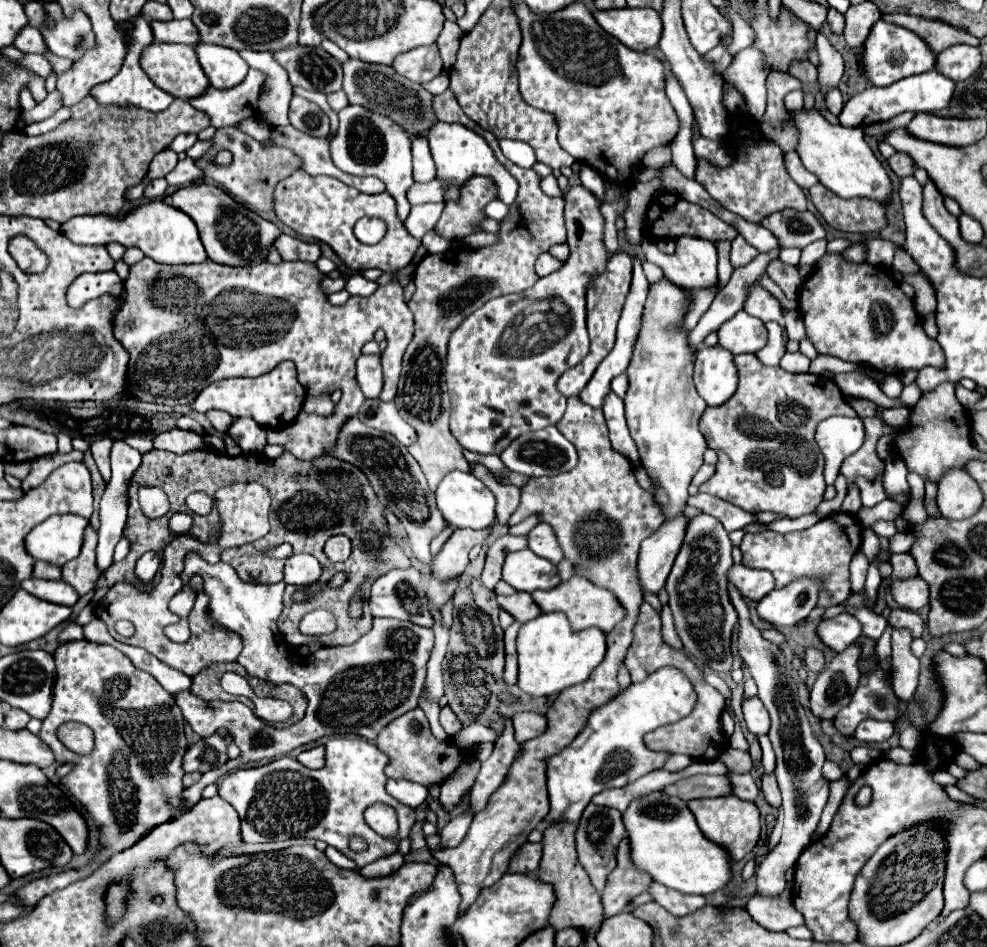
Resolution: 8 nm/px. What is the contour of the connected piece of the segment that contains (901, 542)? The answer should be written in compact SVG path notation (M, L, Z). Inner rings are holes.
M896 532L894 538L890 538L890 552L898 554L898 552L908 552L910 544L914 542L914 534L910 532Z

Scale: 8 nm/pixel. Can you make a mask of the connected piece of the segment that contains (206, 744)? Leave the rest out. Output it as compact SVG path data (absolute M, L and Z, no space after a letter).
M216 734L210 738L200 740L198 744L194 744L182 760L182 770L184 772L208 772L220 764L224 764L228 760L226 756L226 744L222 738L218 738Z

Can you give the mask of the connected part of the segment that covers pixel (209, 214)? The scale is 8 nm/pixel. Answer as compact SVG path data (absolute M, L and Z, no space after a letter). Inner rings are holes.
M214 184L186 186L164 198L166 204L186 212L198 226L200 240L206 248L210 260L226 266L254 266L266 260L268 250L274 246L274 240L282 234L280 228L256 212L248 210L244 204L236 202L230 194Z

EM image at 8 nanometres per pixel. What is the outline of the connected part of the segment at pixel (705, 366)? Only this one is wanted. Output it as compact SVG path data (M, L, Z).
M722 346L702 348L696 354L694 384L708 406L720 406L732 398L738 388L738 370L734 354Z

